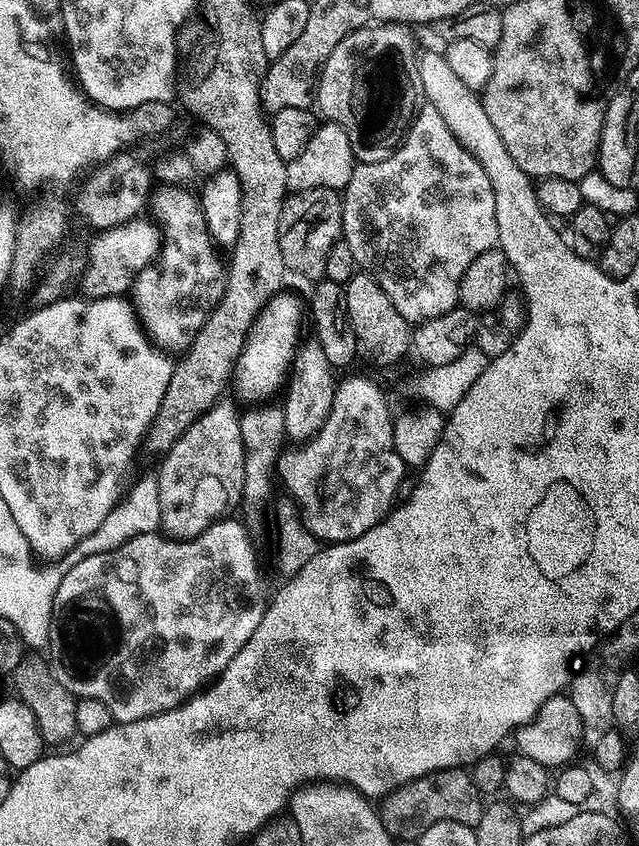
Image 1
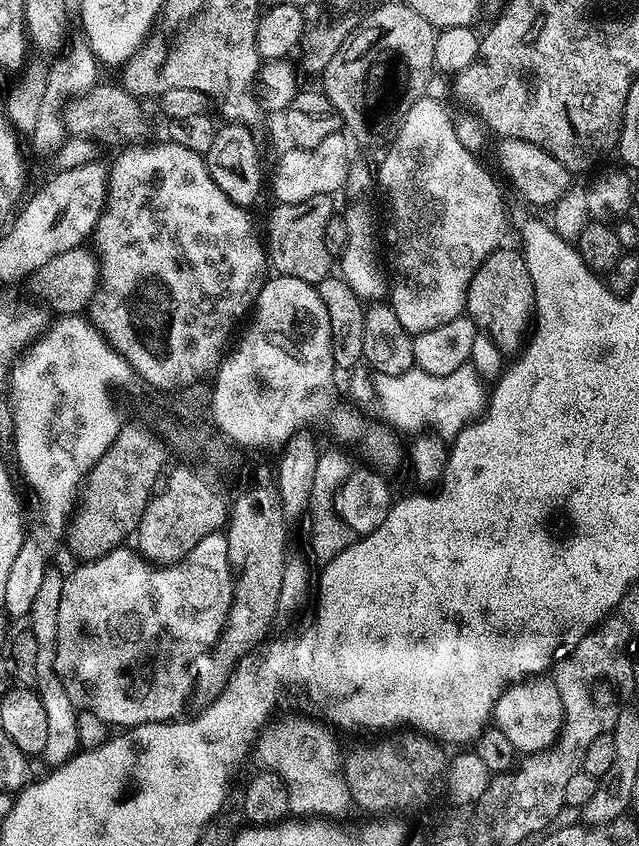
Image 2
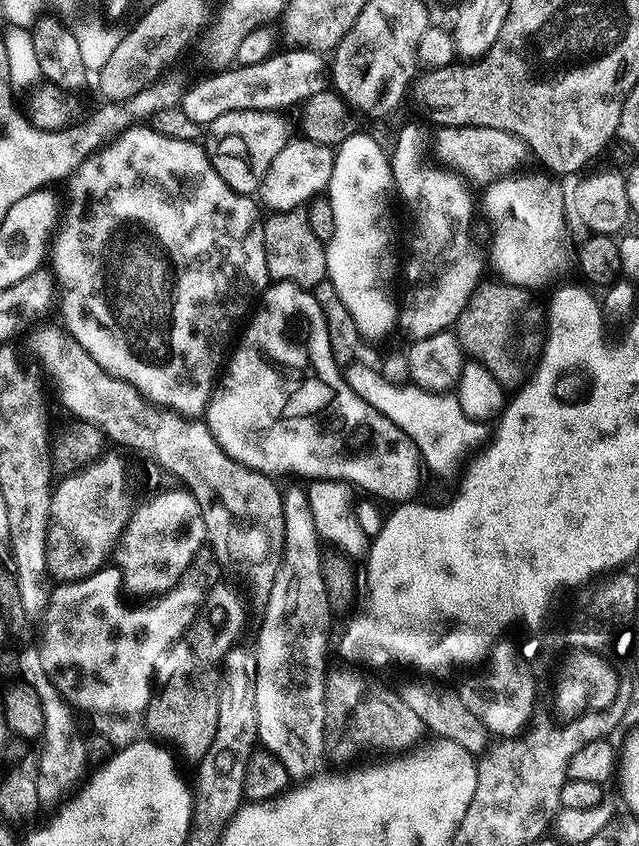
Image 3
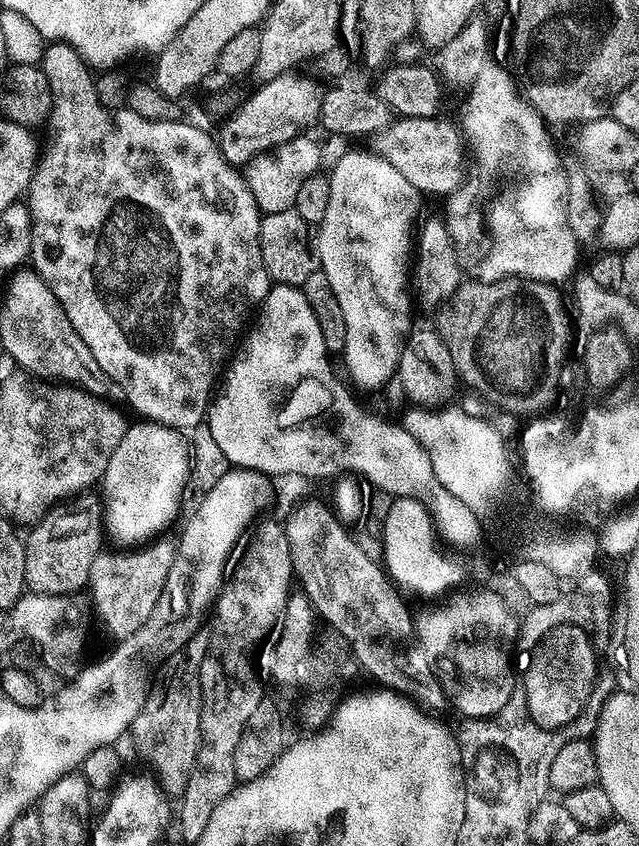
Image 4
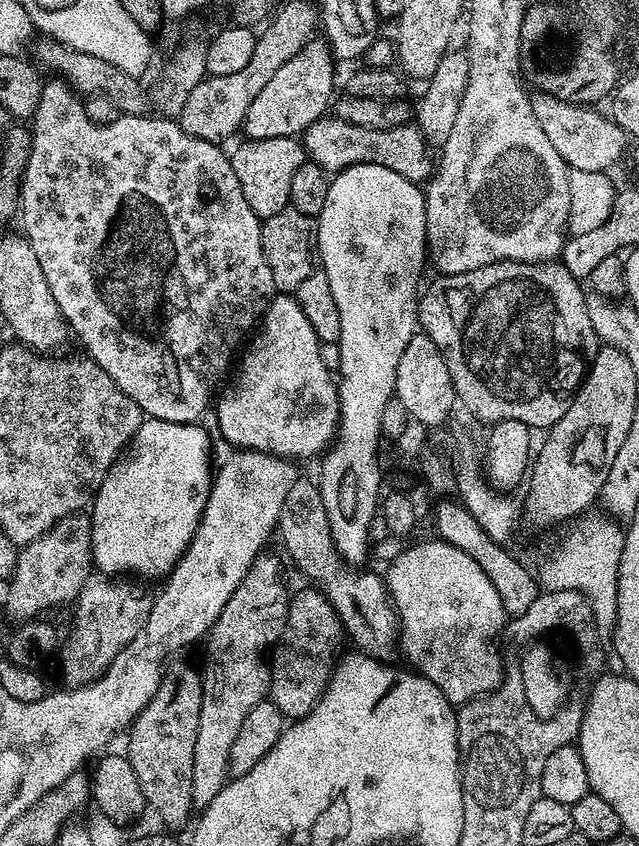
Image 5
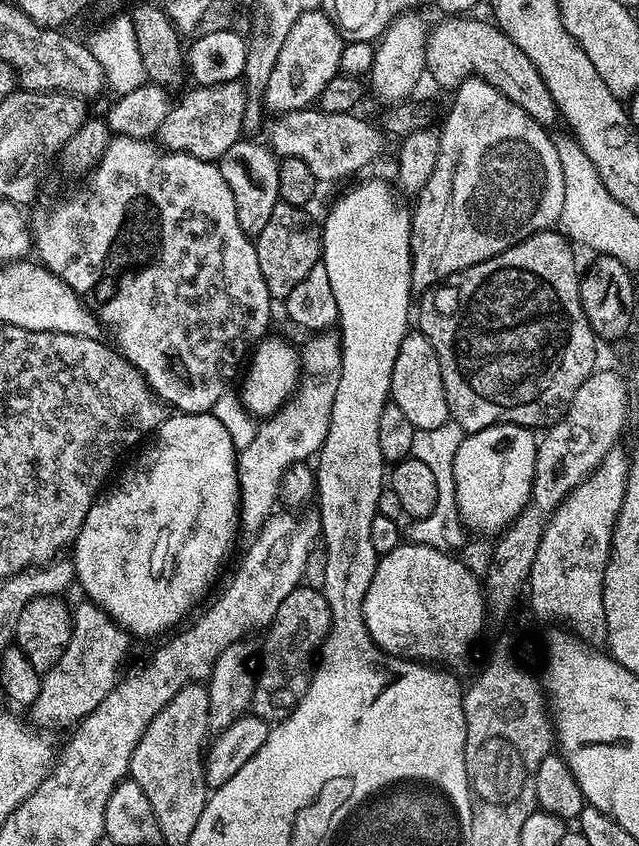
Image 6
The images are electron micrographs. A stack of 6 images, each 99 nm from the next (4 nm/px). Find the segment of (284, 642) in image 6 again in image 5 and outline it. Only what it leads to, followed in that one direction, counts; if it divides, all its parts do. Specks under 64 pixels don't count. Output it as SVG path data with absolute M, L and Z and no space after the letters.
M308 586L301 592L291 593L288 601L288 621L280 640L270 652L270 699L289 721L303 720L312 713L321 694L328 689L334 665L337 663L336 647L345 635L344 627L319 587Z

